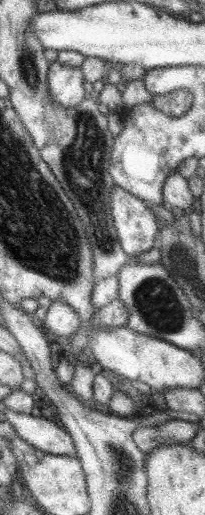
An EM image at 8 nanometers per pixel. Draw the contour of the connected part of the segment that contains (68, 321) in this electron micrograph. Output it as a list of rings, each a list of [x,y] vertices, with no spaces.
[[[56,299],[48,306],[43,322],[46,330],[54,334],[54,338],[62,336],[68,340],[79,327],[81,318],[68,303]]]

